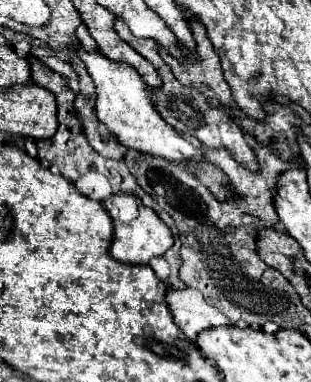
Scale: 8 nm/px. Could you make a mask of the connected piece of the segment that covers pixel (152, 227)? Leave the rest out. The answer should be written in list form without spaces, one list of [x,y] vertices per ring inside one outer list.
[[[110,197],[104,199],[104,207],[106,207],[106,211],[110,213],[110,217],[114,221],[114,241],[112,241],[112,247],[110,247],[110,253],[112,253],[114,259],[118,259],[122,263],[140,265],[140,263],[148,263],[152,257],[164,255],[172,247],[174,239],[172,239],[170,229],[162,223],[162,219],[154,213],[154,209],[146,207],[142,201],[138,201],[138,209],[140,209],[138,217],[132,219],[132,221],[128,221],[128,223],[124,223],[124,221],[120,221],[116,217],[116,207],[112,205]]]

